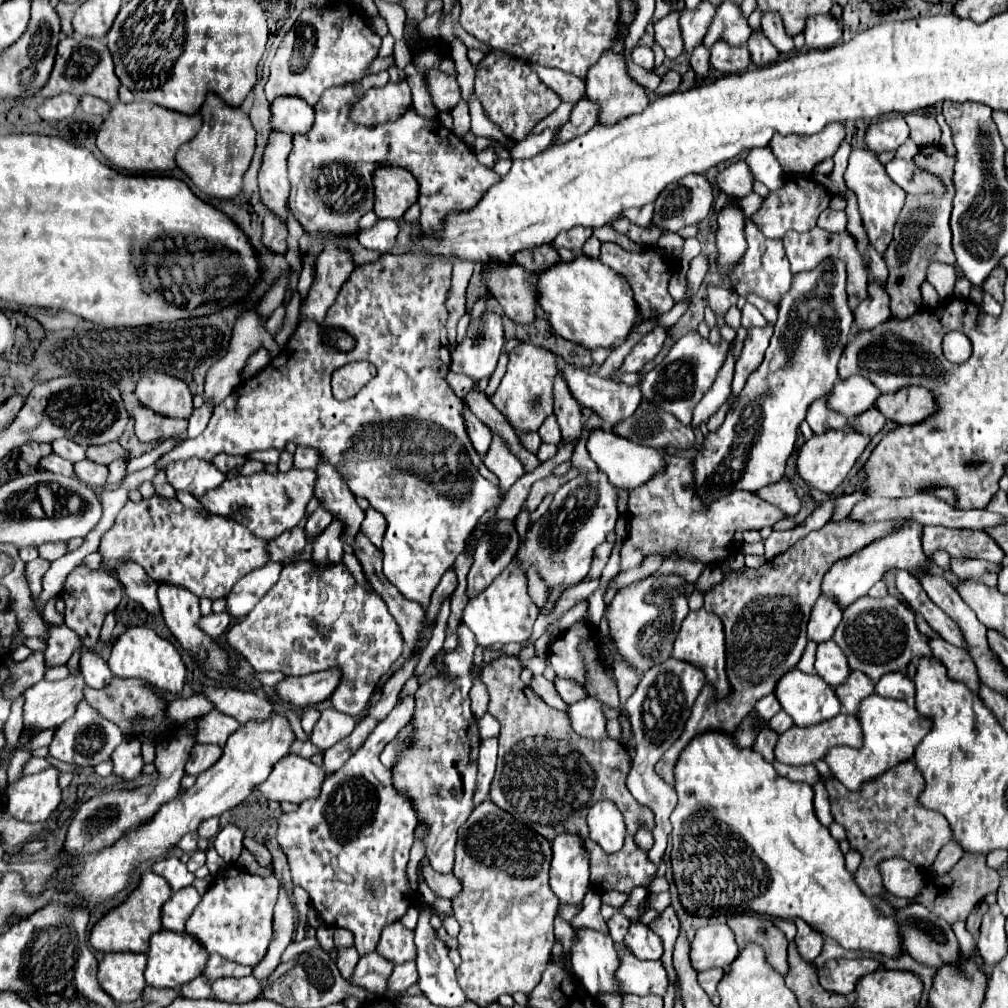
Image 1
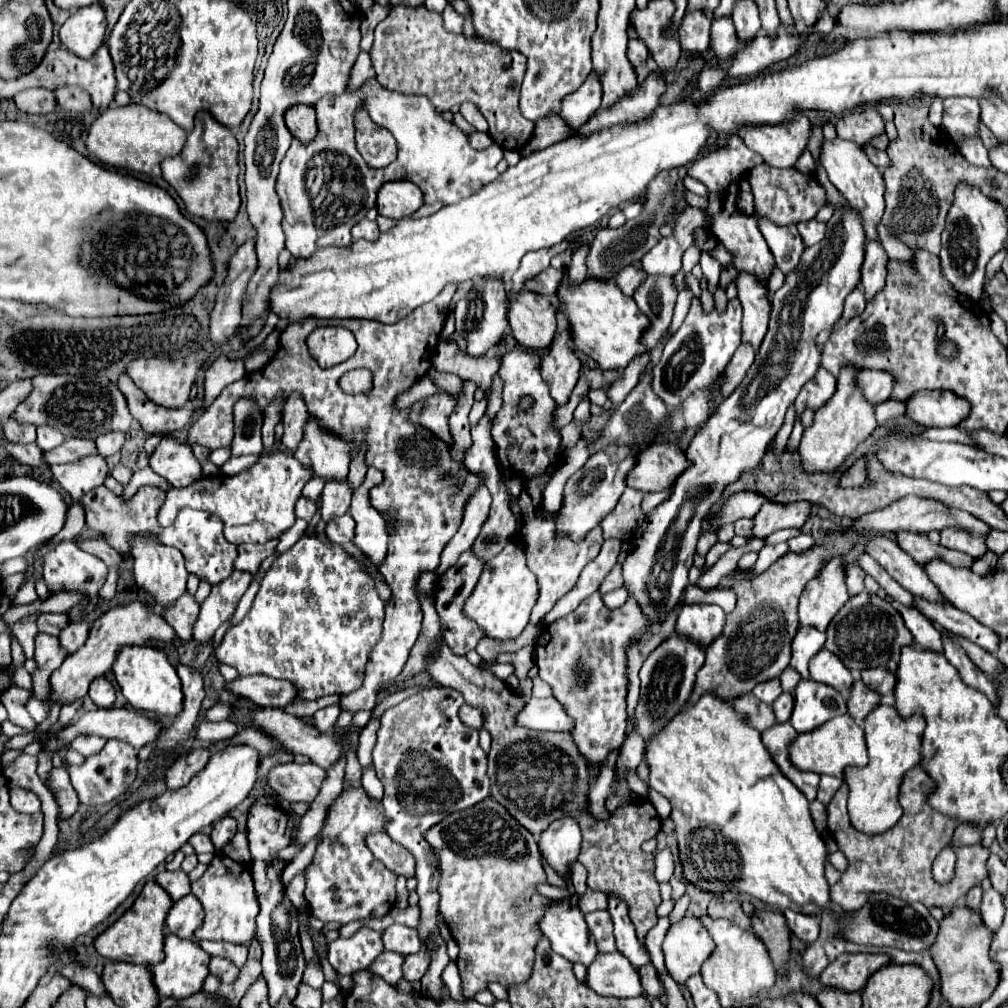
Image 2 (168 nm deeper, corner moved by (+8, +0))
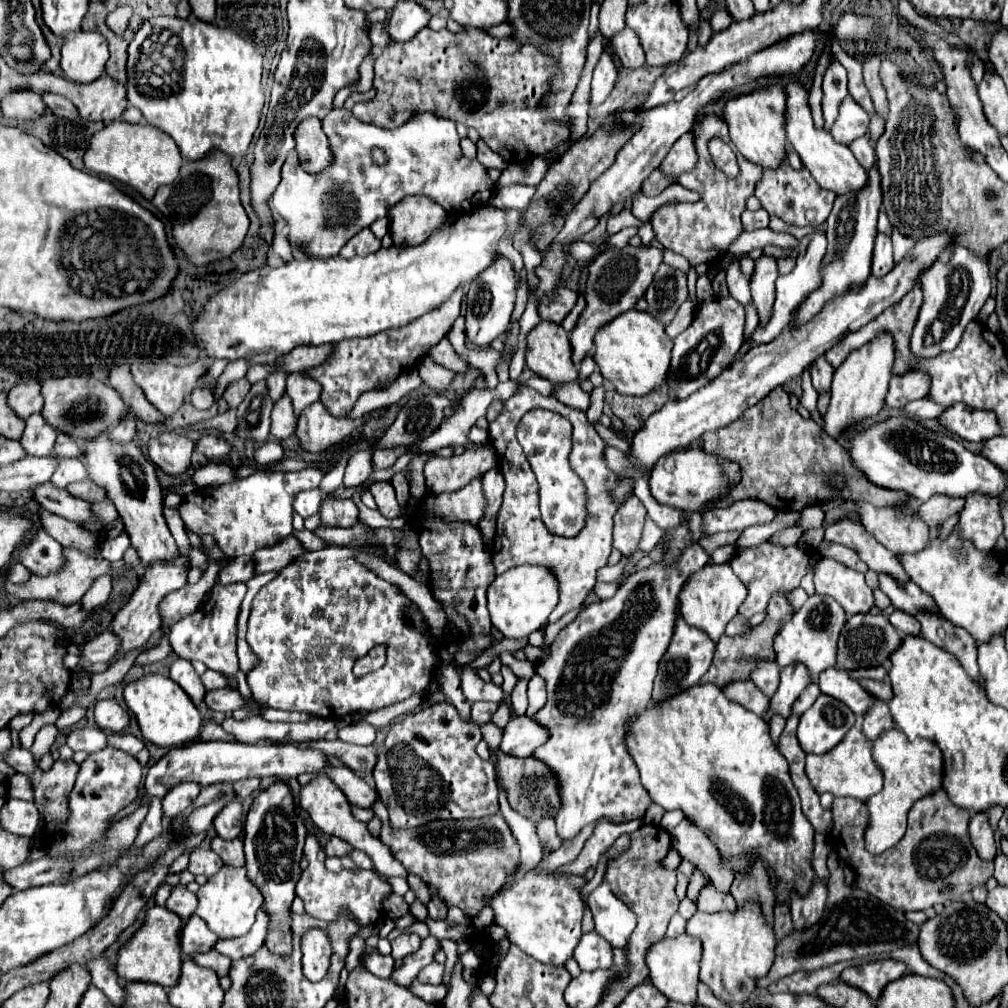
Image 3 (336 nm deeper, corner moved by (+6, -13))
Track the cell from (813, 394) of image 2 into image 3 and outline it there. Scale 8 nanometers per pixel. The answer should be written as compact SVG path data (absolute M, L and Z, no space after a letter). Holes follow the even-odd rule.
M825 357L815 359L811 365L811 379L817 393L829 393L831 391L831 379L833 379L833 367L825 361Z

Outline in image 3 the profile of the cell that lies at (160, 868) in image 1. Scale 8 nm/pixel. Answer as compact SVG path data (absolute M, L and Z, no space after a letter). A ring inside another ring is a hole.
M177 885L177 887L171 891L165 907L167 907L169 911L177 913L181 919L189 919L189 917L193 915L195 907L197 907L197 897L195 897L195 893L191 893L187 887Z

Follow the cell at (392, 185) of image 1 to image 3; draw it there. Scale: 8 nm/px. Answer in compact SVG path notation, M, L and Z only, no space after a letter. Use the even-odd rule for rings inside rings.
M409 195L389 211L389 233L399 247L419 245L437 227L445 225L445 217L447 211L439 203L429 197Z

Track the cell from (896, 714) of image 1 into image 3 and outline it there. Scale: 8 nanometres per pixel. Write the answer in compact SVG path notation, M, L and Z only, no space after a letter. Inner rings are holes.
M889 729L885 735L881 735L881 739L873 743L871 751L885 779L883 789L865 801L869 811L869 823L865 827L865 849L871 855L877 855L893 847L903 837L907 827L907 811L911 805L941 787L943 759L935 743L927 739L909 741L899 729Z

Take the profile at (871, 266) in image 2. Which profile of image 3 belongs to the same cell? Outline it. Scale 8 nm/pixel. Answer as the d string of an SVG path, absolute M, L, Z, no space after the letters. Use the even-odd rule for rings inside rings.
M877 235L875 251L873 251L873 267L871 275L887 275L893 269L893 249L891 239L885 235Z

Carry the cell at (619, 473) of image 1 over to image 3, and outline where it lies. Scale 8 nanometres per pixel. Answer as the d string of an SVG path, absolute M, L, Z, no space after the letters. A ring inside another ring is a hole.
M701 449L673 451L657 461L649 475L649 491L661 505L669 505L683 511L699 511L705 501L725 493L729 481L739 481L739 467L723 461L715 455L707 455Z

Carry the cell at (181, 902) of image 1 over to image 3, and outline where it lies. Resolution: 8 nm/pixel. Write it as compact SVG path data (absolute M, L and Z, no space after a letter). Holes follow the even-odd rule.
M191 915L181 929L181 951L185 957L193 957L201 951L211 951L213 943L217 943L217 935L209 931L207 923L199 915Z

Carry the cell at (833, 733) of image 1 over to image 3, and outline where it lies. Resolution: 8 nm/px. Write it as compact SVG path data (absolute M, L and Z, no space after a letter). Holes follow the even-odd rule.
M853 725L845 739L829 751L829 755L807 755L805 773L817 793L833 793L835 797L855 797L865 801L873 793L881 791L883 775L871 759L871 741L863 735L859 725Z

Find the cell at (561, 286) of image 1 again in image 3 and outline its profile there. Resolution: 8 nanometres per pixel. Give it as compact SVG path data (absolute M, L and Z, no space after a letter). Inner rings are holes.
M625 311L597 331L593 359L601 375L613 383L621 395L647 395L667 377L673 341L665 335L665 327L647 311Z

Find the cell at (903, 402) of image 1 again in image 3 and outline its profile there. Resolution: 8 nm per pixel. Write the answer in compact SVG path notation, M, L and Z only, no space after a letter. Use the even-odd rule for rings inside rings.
M961 403L947 407L939 417L939 425L961 439L967 441L985 441L993 435L999 435L999 425L993 413L989 411L979 411L979 409L969 409Z

